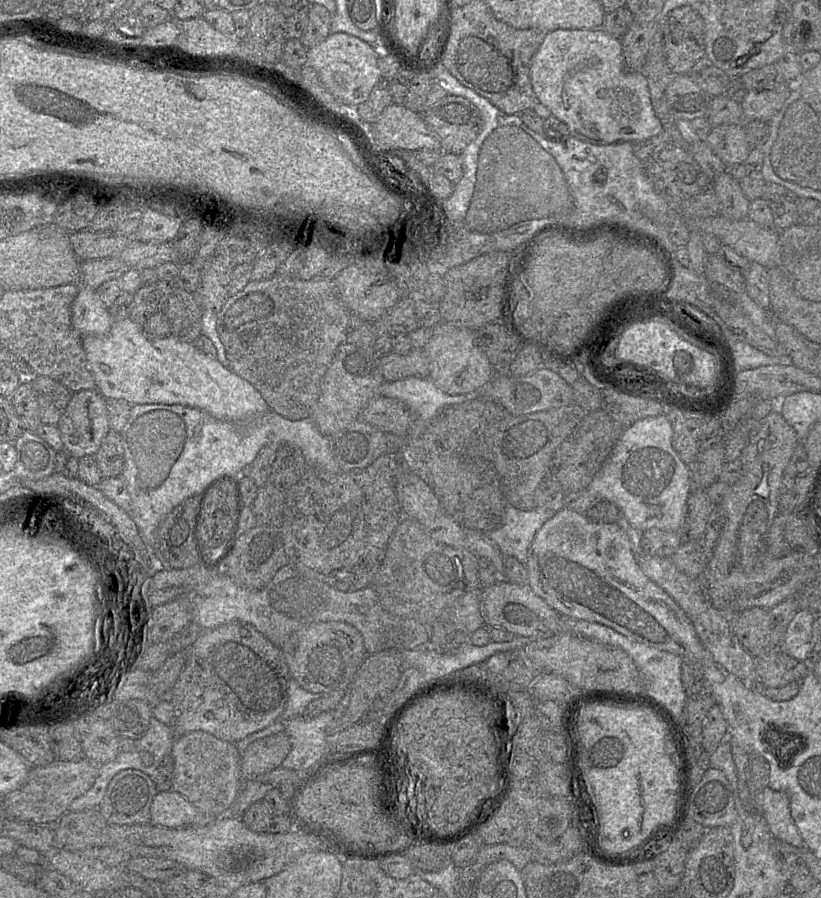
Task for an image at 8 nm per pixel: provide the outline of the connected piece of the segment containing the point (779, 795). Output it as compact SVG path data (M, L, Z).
M768 786L760 793L760 805L764 820L773 837L798 849L805 848L802 837L790 812L789 797L785 792Z

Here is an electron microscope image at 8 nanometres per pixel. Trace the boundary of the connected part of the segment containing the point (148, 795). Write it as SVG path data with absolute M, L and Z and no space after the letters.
M126 769L112 778L98 809L109 824L149 824L150 807L157 792L150 776Z

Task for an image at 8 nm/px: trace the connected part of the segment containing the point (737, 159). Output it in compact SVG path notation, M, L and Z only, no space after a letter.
M744 124L714 126L704 140L726 168L743 164L751 151Z

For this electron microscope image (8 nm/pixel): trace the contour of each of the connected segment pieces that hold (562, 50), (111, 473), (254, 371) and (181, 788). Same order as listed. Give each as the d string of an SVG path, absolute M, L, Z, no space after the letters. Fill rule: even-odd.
M557 29L546 34L534 54L529 72L538 101L565 123L570 135L596 145L646 140L661 135L664 122L653 109L647 80L641 71L631 71L624 63L621 40L600 29Z
M109 431L94 457L102 479L121 475L125 460L120 432Z
M273 275L265 280L250 280L238 293L229 295L217 315L217 331L226 350L229 361L229 369L239 377L252 384L261 394L269 408L288 420L302 420L311 417L313 408L320 396L321 381L326 373L337 348L346 342L349 331L350 311L343 302L335 285L334 280L324 277L314 277L302 280L296 277Z
M193 731L175 739L171 754L174 760L171 790L183 795L201 812L226 815L243 785L241 755L235 744L203 731Z

